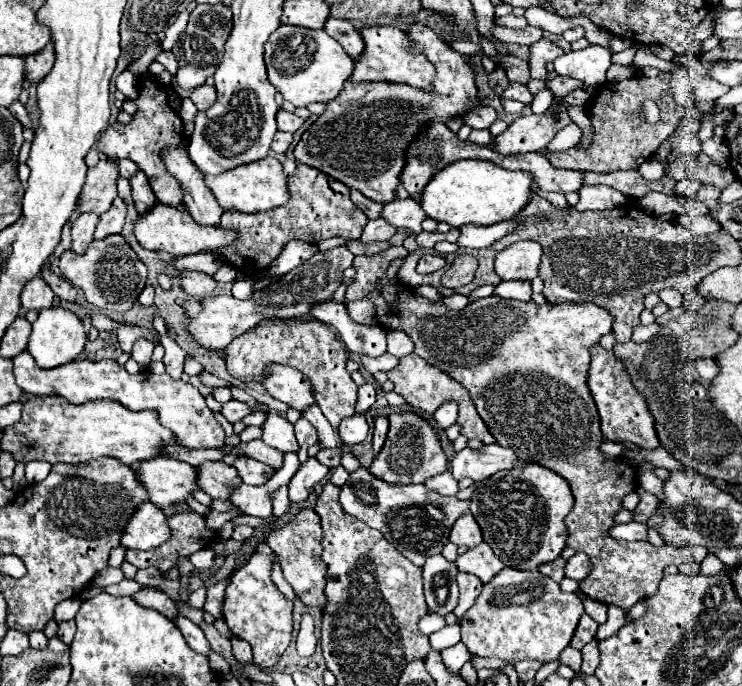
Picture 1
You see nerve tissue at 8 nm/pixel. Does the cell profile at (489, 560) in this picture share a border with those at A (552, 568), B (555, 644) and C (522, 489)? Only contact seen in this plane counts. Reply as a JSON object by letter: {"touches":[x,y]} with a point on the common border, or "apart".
{"A":"apart","B":{"touches":[495,575]},"C":{"touches":[494,552]}}

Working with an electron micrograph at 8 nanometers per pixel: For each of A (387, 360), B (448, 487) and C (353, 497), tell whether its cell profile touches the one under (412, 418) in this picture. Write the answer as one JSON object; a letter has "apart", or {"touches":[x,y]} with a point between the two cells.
{"A":"apart","B":{"touches":[435,474]},"C":{"touches":[379,477]}}

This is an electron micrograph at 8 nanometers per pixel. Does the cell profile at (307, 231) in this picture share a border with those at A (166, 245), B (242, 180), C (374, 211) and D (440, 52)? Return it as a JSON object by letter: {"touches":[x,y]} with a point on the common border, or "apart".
{"A":{"touches":[229,228]},"B":{"touches":[265,210]},"C":{"touches":[358,206]},"D":{"touches":[325,174]}}

